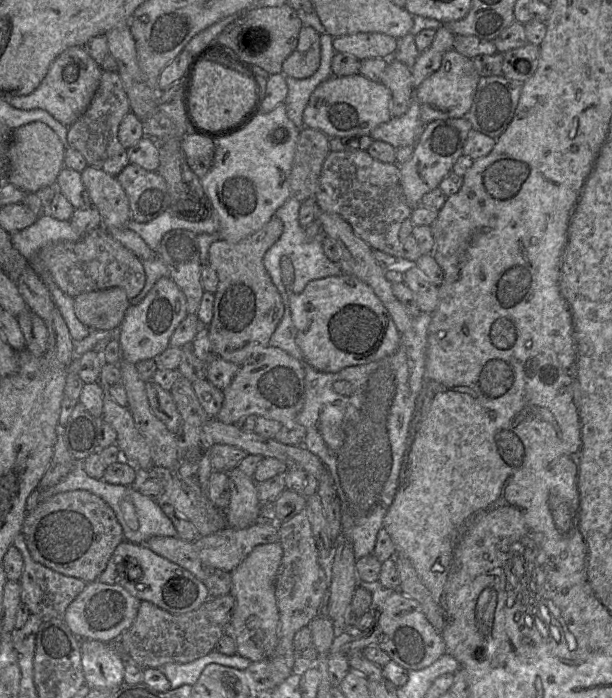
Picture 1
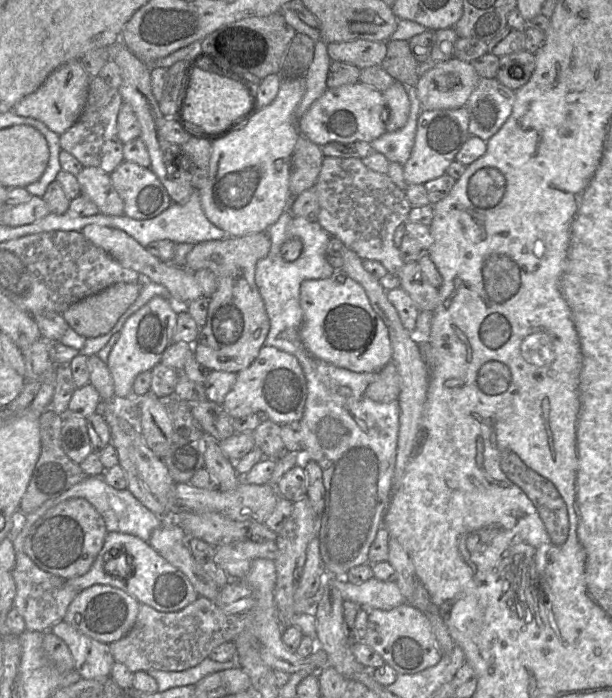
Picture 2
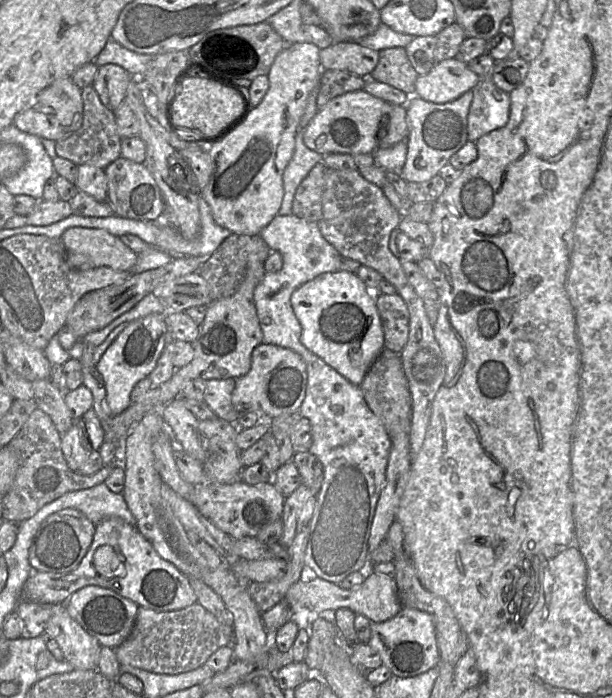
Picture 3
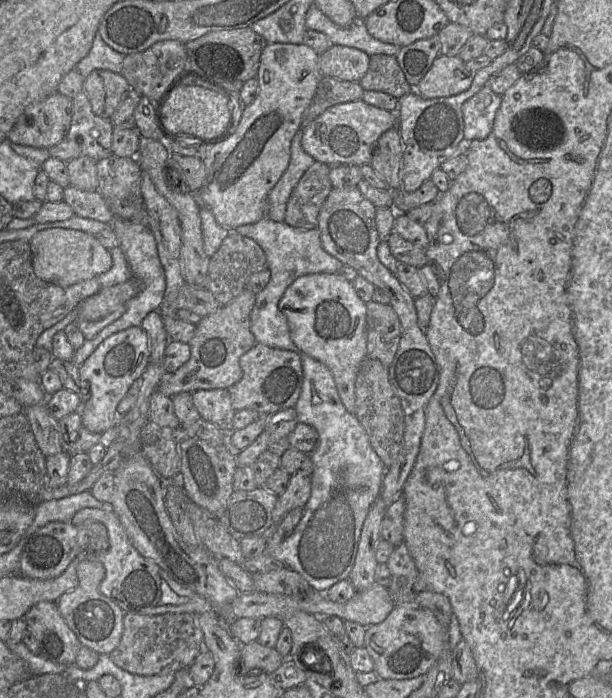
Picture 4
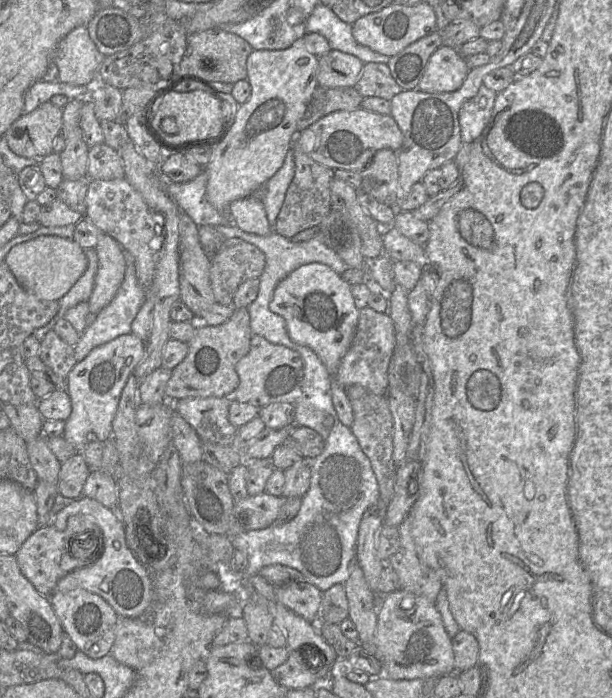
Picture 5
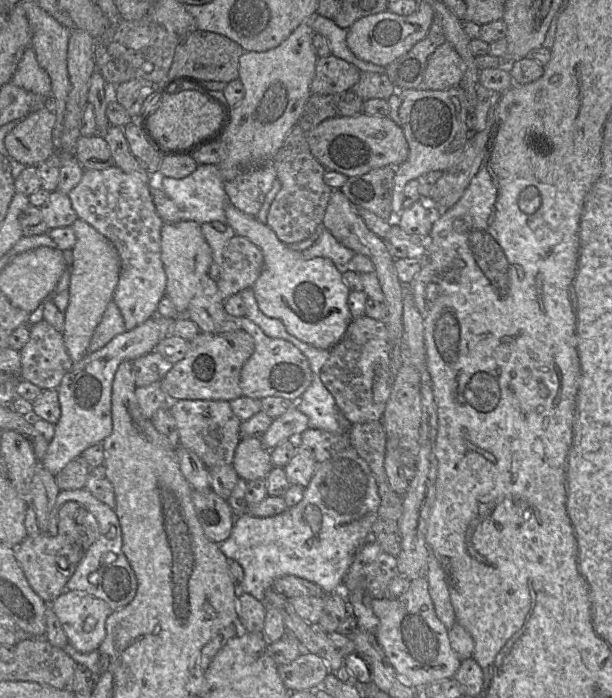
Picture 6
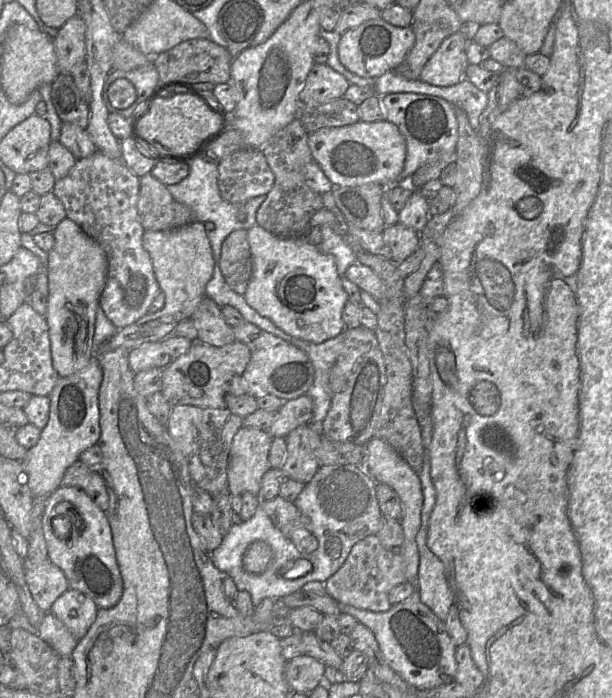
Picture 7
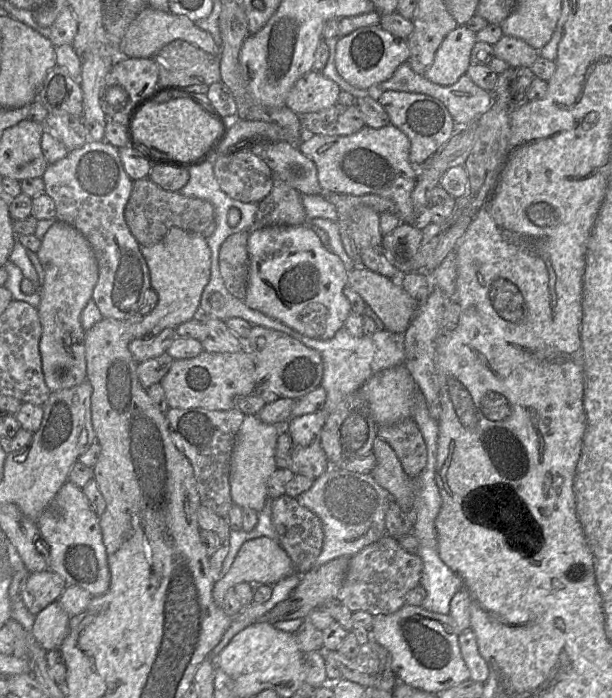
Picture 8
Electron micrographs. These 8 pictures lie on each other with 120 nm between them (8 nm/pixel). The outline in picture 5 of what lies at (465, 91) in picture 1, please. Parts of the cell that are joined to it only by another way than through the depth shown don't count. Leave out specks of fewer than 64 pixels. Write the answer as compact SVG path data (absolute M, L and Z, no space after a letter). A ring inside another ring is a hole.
M445 45L430 57L417 89L426 93L448 93L456 91L465 81L469 67L458 49Z

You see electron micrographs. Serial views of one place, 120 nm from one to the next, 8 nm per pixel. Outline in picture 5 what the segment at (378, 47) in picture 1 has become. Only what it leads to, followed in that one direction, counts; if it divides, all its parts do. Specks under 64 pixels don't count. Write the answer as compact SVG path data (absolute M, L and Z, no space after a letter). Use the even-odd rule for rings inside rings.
M330 50L318 59L317 84L325 88L354 87L363 67L357 57Z

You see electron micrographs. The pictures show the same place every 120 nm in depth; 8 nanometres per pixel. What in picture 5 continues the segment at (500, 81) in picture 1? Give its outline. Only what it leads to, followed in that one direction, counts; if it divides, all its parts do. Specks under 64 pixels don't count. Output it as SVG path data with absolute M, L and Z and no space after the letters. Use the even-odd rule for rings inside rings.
M483 84L478 93L462 105L459 111L462 143L472 143L481 136L491 117L497 94Z

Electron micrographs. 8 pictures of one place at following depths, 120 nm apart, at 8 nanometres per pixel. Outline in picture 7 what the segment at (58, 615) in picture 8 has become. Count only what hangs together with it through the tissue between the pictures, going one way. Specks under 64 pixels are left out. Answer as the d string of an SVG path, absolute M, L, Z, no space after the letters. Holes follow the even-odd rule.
M51 612L45 613L36 629L41 639L47 642L60 657L70 657L78 640L69 629Z

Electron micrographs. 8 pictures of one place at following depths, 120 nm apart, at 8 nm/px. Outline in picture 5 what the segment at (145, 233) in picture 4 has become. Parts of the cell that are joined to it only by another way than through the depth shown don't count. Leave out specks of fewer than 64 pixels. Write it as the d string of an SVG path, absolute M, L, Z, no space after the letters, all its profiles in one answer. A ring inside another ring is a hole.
M125 252L125 258L125 277L116 295L101 312L91 319L90 325L83 334L81 334L80 340L74 347L75 359L77 362L85 359L95 348L110 342L119 336L132 332L132 322L145 301L146 291L141 287L138 281L133 257Z

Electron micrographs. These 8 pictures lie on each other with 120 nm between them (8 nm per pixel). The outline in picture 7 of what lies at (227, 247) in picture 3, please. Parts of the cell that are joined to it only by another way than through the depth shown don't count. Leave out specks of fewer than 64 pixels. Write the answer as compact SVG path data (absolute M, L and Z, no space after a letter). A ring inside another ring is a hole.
M246 229L235 230L224 240L220 269L229 287L237 294L244 295L253 271Z

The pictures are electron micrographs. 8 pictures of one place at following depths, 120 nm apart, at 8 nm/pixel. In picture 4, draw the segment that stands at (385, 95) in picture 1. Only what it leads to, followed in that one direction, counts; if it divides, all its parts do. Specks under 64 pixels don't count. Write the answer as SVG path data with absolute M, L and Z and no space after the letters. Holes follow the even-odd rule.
M360 99L326 109L304 129L301 144L303 150L317 162L329 166L338 164L362 166L370 163L380 136L396 125L395 112L377 108Z

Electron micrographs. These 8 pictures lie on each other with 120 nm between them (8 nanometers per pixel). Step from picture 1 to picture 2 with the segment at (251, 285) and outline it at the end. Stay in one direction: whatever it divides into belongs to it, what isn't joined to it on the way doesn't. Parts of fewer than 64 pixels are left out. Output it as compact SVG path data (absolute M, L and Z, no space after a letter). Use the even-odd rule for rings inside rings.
M267 232L231 237L223 240L210 240L197 245L187 254L184 268L189 271L209 270L217 278L217 290L209 300L206 324L200 328L192 352L196 360L211 371L240 373L257 358L270 330L270 321L259 289L255 282L256 268L271 248Z

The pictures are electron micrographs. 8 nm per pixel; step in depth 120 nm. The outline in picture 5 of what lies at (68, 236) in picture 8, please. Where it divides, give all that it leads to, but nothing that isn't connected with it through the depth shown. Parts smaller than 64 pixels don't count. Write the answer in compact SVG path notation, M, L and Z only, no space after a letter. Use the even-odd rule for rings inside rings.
M101 232L95 251L98 268L94 288L87 302L92 316L96 316L112 301L126 272L125 251L110 235Z

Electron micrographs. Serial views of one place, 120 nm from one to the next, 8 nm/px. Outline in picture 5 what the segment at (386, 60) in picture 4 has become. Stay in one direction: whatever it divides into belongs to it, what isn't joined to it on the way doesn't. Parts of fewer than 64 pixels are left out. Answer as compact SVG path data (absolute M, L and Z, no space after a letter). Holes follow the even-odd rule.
M375 62L364 64L354 88L363 98L379 97L388 101L402 91L393 79L388 65Z

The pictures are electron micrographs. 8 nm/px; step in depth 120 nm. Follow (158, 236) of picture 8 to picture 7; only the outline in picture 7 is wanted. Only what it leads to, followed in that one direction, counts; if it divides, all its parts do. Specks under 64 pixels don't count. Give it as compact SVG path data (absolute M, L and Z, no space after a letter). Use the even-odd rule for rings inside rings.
M150 173L140 178L137 211L145 231L174 229L195 221L193 211L177 201Z

